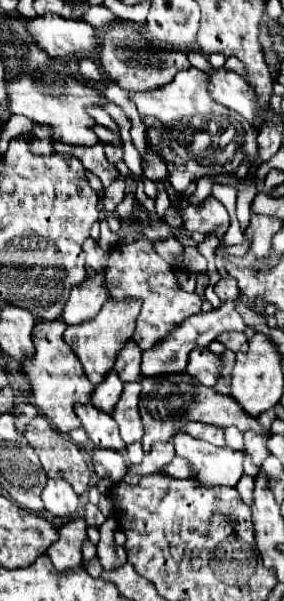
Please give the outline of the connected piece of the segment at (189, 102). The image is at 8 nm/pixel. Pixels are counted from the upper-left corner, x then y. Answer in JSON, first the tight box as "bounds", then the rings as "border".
{"bounds":[130,68,223,124],"border":[[[196,68],[178,72],[176,78],[164,88],[158,88],[152,92],[130,92],[130,100],[136,104],[140,118],[152,116],[160,124],[172,124],[174,120],[180,120],[182,116],[188,116],[188,114],[206,114],[210,110],[210,106],[214,108],[223,106],[210,98],[206,72],[196,70]]]}

